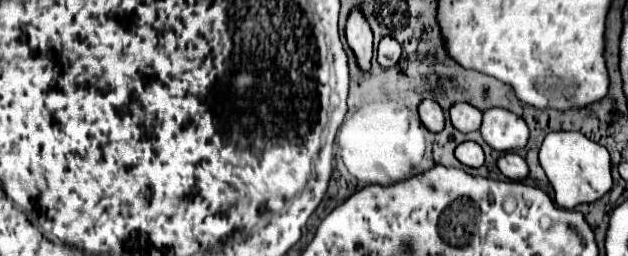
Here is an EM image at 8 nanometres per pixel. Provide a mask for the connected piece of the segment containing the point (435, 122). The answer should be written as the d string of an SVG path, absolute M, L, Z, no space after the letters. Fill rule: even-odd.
M424 99L424 101L420 101L418 113L420 113L422 123L424 123L430 131L434 131L434 133L442 131L442 127L444 127L444 113L442 113L440 105L438 105L434 99Z

